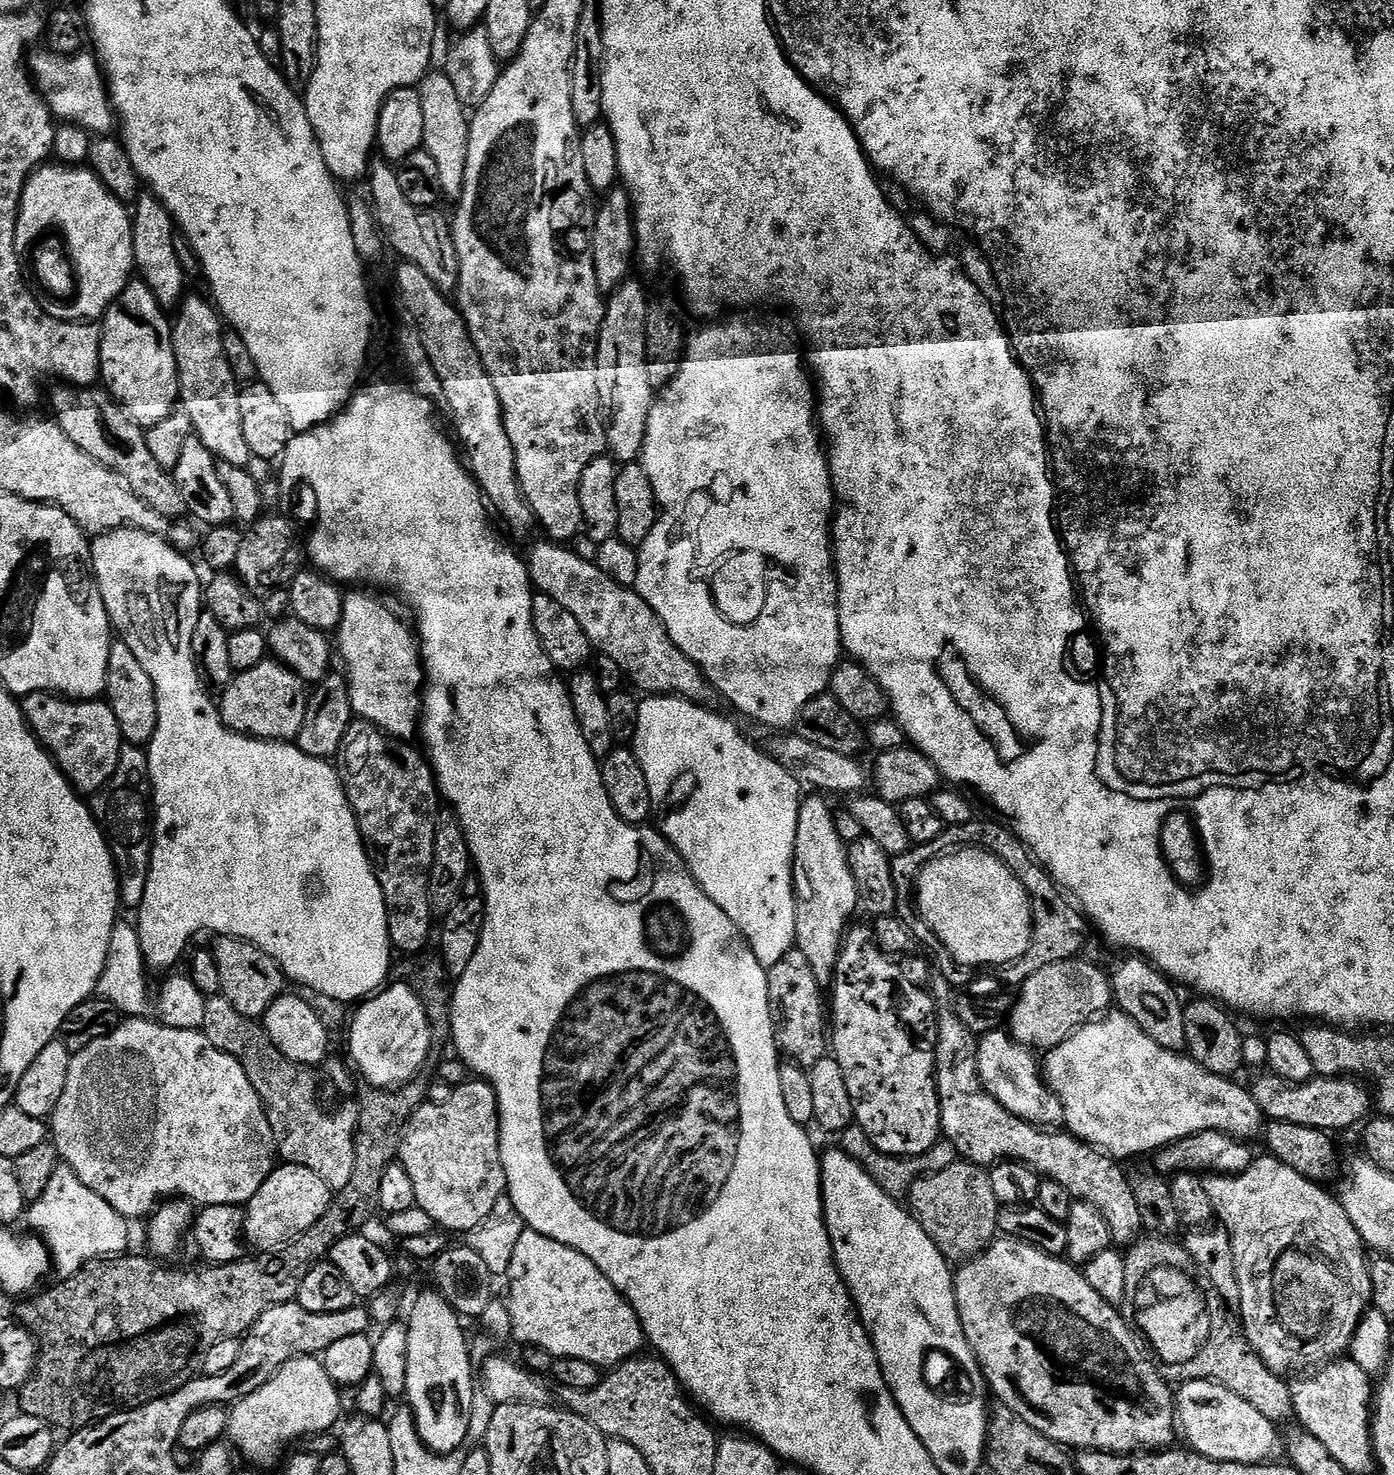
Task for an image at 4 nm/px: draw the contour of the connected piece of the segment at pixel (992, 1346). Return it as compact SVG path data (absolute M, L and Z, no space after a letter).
M997 1238L991 1246L974 1260L965 1260L955 1269L954 1287L956 1290L956 1305L962 1318L962 1330L966 1334L966 1342L970 1342L972 1353L980 1363L987 1387L991 1395L1001 1404L1005 1404L1018 1418L1026 1418L1034 1430L1038 1430L1046 1438L1068 1450L1091 1450L1093 1452L1139 1452L1141 1450L1164 1450L1178 1436L1178 1421L1176 1419L1176 1402L1169 1381L1160 1374L1160 1369L1146 1355L1137 1333L1130 1327L1129 1321L1119 1316L1117 1309L1090 1286L1083 1271L1067 1259L1051 1256L1021 1240Z

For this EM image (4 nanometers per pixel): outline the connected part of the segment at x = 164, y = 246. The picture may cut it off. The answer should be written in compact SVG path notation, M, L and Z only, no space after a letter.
M151 194L137 196L132 213L132 241L134 242L134 265L139 279L150 286L154 298L165 310L175 309L185 295L185 268L179 264L178 255L174 250L174 240L178 228L172 215L160 199Z

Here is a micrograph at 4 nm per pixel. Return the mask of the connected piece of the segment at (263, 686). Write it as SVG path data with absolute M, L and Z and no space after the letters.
M266 658L258 666L233 675L232 683L223 689L221 696L224 697L219 697L218 707L224 725L239 736L296 742L300 738L302 722L306 722L309 695L309 689L299 676L295 676L279 660Z

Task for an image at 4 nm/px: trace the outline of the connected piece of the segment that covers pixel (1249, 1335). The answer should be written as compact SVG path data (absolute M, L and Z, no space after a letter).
M1264 1154L1264 1157L1253 1159L1252 1165L1244 1172L1235 1174L1208 1174L1203 1177L1207 1197L1212 1199L1215 1219L1230 1234L1230 1246L1234 1250L1234 1270L1238 1274L1238 1294L1240 1303L1239 1319L1242 1321L1242 1331L1245 1338L1250 1342L1250 1346L1266 1362L1270 1370L1281 1374L1288 1374L1295 1368L1304 1368L1300 1370L1312 1370L1325 1362L1331 1362L1337 1358L1343 1357L1349 1351L1354 1334L1358 1330L1360 1320L1368 1311L1372 1303L1372 1283L1370 1282L1370 1270L1368 1262L1369 1253L1366 1251L1364 1239L1354 1230L1354 1222L1346 1214L1346 1210L1340 1205L1339 1199L1327 1192L1327 1187L1321 1186L1317 1181L1308 1180L1298 1170L1290 1170L1282 1162L1278 1162L1270 1154Z

